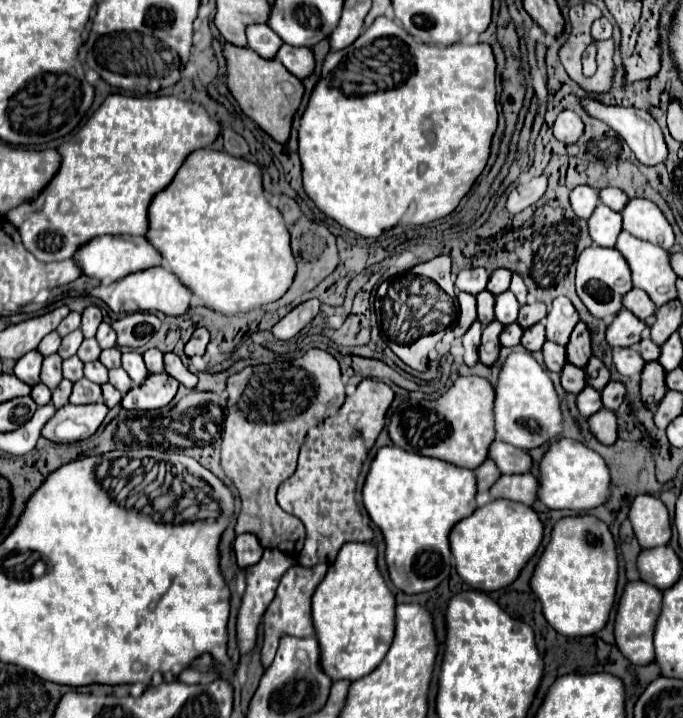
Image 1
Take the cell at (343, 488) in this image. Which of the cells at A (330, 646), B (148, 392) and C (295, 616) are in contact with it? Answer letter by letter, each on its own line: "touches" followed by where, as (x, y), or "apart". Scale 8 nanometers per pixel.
A: touches (344, 544)
B: apart
C: touches (312, 566)

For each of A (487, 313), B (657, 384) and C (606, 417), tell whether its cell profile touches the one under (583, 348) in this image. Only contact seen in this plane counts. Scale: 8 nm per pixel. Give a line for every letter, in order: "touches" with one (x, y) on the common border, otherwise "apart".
A: apart
B: apart
C: apart

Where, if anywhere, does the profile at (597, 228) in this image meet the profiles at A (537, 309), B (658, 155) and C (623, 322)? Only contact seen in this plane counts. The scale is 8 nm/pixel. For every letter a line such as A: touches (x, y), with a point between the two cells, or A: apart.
A: apart
B: apart
C: apart

